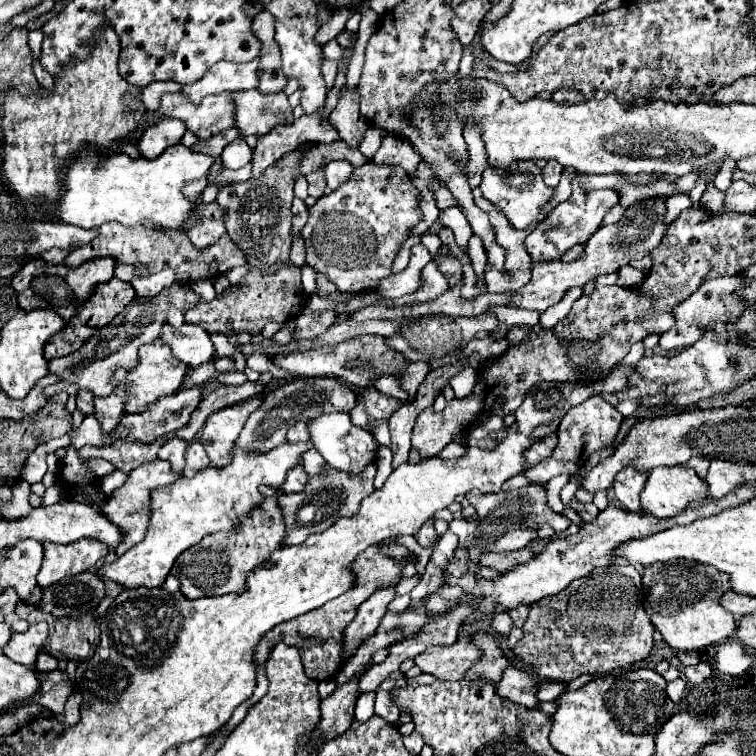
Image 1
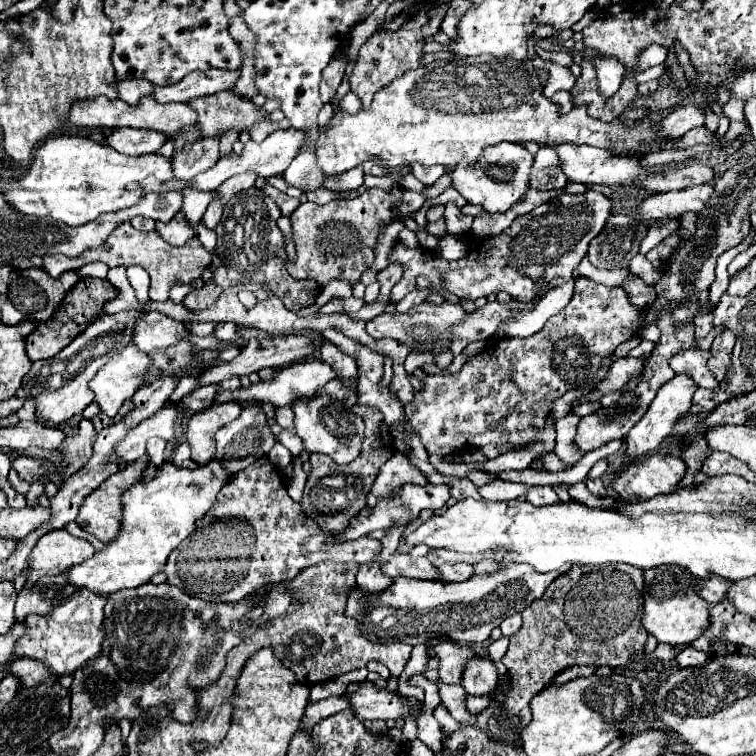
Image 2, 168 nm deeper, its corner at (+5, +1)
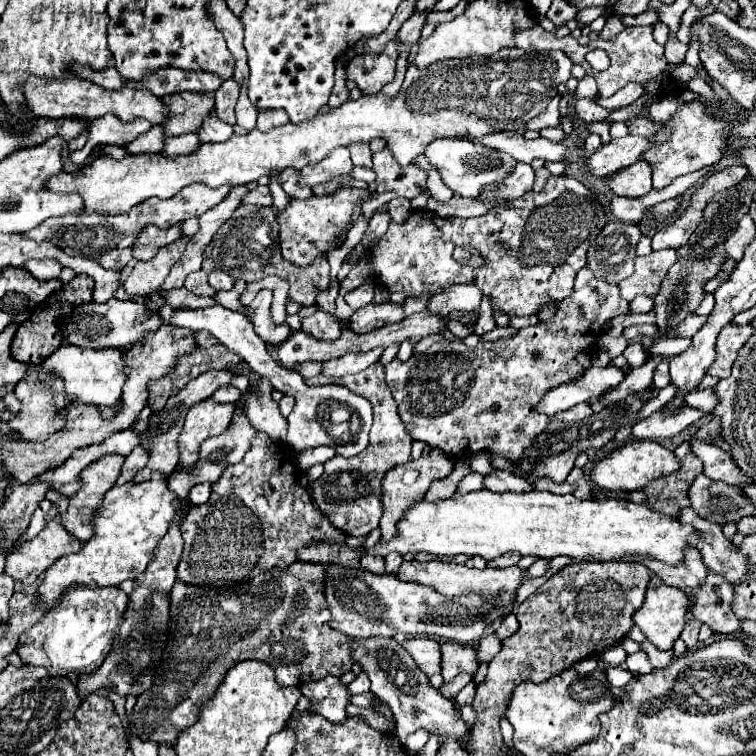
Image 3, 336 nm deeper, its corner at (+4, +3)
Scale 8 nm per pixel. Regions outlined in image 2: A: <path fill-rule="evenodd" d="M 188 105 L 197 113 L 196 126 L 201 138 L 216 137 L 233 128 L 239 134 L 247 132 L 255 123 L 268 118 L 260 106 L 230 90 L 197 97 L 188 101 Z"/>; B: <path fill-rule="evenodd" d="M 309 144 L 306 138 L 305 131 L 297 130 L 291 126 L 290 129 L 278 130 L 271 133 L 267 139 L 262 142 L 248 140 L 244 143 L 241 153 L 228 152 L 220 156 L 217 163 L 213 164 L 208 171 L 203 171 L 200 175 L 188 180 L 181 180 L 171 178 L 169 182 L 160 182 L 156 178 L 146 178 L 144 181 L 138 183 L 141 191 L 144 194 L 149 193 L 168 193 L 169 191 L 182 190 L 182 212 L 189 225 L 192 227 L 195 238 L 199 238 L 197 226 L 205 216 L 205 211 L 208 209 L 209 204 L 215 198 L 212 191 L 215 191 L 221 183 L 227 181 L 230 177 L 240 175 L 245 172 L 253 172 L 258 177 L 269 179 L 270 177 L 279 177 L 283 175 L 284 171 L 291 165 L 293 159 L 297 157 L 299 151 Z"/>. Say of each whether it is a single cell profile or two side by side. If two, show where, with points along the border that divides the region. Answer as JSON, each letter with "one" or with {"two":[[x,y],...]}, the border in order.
{"A":"one","B":{"two":[[182,190],[185,187],[191,187],[211,192]]}}

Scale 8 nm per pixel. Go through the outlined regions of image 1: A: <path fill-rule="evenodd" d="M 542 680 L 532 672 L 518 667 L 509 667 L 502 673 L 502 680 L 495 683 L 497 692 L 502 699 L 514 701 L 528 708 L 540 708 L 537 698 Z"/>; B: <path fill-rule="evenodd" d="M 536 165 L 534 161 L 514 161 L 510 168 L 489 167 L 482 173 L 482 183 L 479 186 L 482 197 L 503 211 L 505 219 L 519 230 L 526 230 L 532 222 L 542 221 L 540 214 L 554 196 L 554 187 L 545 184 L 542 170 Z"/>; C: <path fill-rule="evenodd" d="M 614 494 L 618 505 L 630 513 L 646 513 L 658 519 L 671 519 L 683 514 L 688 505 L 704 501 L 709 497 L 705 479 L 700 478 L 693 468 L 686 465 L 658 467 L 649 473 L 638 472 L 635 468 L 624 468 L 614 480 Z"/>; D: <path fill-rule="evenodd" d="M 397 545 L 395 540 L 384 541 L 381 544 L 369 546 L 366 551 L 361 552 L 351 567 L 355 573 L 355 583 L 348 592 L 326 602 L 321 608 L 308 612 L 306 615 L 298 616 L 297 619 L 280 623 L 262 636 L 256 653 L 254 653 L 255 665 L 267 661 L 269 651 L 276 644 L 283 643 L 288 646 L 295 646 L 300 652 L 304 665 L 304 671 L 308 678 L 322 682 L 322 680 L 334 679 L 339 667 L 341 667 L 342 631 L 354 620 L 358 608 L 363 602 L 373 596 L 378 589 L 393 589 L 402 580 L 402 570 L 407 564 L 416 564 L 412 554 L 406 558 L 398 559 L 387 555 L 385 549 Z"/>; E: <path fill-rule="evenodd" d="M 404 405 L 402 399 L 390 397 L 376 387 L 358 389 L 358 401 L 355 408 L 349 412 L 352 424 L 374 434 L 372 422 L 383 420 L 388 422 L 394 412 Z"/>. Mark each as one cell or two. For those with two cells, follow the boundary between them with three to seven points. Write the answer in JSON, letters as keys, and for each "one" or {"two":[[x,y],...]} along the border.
{"A":"one","B":"one","C":{"two":[[649,473],[639,494],[643,512]]},"D":"one","E":"one"}

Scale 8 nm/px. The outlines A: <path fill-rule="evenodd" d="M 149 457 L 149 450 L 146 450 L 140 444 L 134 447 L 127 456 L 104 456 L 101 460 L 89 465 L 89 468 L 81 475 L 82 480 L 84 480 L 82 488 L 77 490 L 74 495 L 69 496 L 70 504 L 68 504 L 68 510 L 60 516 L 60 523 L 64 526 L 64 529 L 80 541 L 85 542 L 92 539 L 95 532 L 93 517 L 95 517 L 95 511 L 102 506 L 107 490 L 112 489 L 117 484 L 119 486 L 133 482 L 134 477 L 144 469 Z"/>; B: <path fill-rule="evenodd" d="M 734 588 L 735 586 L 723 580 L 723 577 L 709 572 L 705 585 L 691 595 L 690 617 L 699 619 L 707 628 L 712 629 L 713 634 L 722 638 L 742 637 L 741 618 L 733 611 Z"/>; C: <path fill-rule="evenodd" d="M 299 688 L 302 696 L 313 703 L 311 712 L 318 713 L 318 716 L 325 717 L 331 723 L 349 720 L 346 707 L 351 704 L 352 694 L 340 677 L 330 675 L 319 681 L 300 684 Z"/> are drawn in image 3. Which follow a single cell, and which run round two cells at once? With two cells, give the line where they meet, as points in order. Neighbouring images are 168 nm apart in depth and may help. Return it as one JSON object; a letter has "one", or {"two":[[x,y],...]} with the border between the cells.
{"A":{"two":[[126,456],[117,477],[117,483]]},"B":"one","C":"one"}

